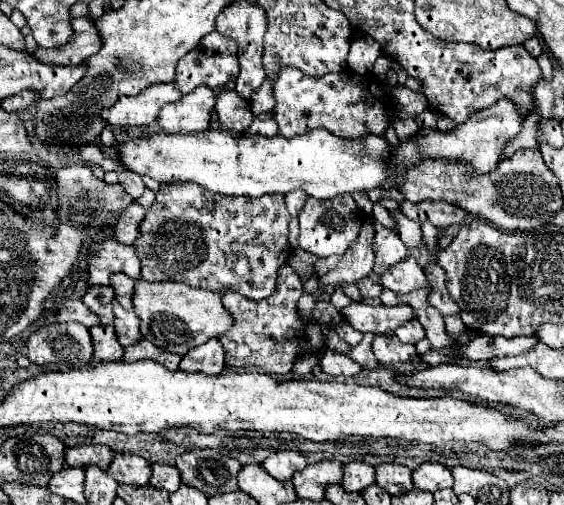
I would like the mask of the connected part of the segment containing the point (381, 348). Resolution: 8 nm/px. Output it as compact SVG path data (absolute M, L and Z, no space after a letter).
M377 335L373 339L373 353L383 367L393 367L395 373L427 369L427 365L421 363L415 347L401 343L395 335L389 335L389 337Z

